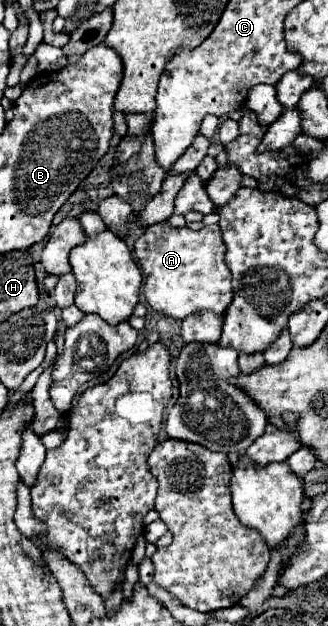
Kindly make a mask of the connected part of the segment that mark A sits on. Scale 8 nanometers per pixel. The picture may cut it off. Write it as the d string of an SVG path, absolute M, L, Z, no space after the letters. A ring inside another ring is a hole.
M155 223L135 241L135 257L143 269L143 293L147 303L175 319L185 319L191 313L211 309L225 313L233 299L231 273L225 265L225 243L219 225L205 225L199 231L189 227L171 227L169 223Z

